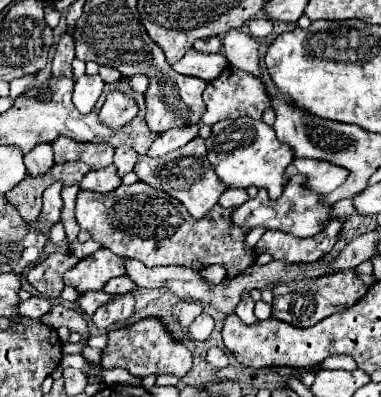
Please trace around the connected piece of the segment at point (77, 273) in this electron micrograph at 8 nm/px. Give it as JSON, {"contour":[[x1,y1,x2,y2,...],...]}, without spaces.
{"contour":[[100,248,92,256,80,260,72,270,68,270,64,274,64,284,76,288,82,294,88,290,102,290,104,284,114,276,124,276,120,256,114,256,114,252,108,248]]}

